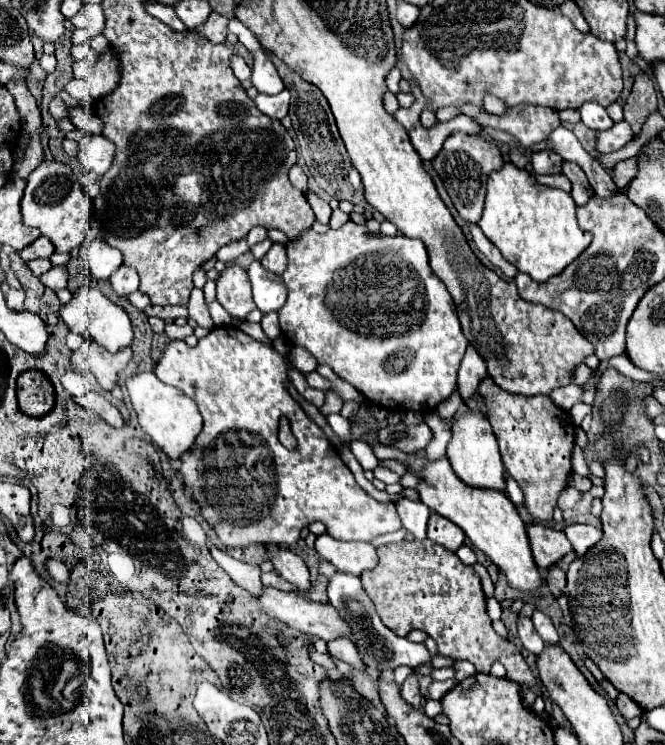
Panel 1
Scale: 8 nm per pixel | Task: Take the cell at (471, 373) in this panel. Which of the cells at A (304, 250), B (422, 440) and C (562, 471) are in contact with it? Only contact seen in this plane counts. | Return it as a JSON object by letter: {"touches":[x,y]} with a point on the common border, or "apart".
{"A":{"touches":[459,366]},"B":"apart","C":{"touches":[480,382]}}

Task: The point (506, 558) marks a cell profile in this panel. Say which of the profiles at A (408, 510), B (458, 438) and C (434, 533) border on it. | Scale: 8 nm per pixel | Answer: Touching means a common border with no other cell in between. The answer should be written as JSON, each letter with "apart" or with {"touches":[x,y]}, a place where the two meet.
{"A":{"touches":[426,505]},"B":{"touches":[467,483]},"C":{"touches":[451,522]}}

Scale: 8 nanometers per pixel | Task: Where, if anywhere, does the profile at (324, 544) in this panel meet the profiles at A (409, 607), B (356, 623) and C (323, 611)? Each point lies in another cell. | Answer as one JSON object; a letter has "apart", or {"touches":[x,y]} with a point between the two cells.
{"A":{"touches":[374,566]},"B":{"touches":[348,572]},"C":"apart"}

